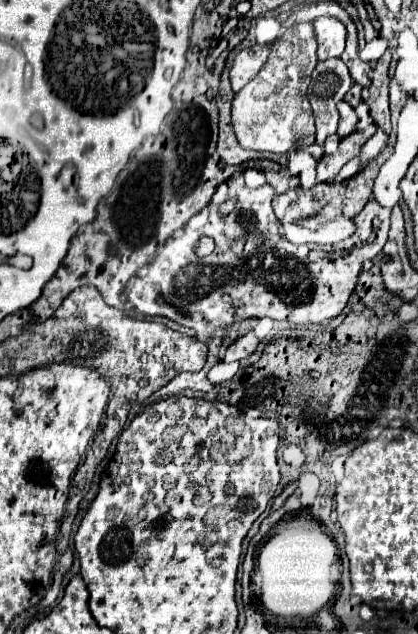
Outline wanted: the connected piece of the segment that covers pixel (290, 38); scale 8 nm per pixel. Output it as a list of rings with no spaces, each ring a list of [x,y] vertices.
[[[297,23],[271,45],[265,67],[233,99],[233,129],[245,149],[291,153],[315,143],[315,119],[307,99],[311,73],[317,65],[317,39],[311,23]]]

